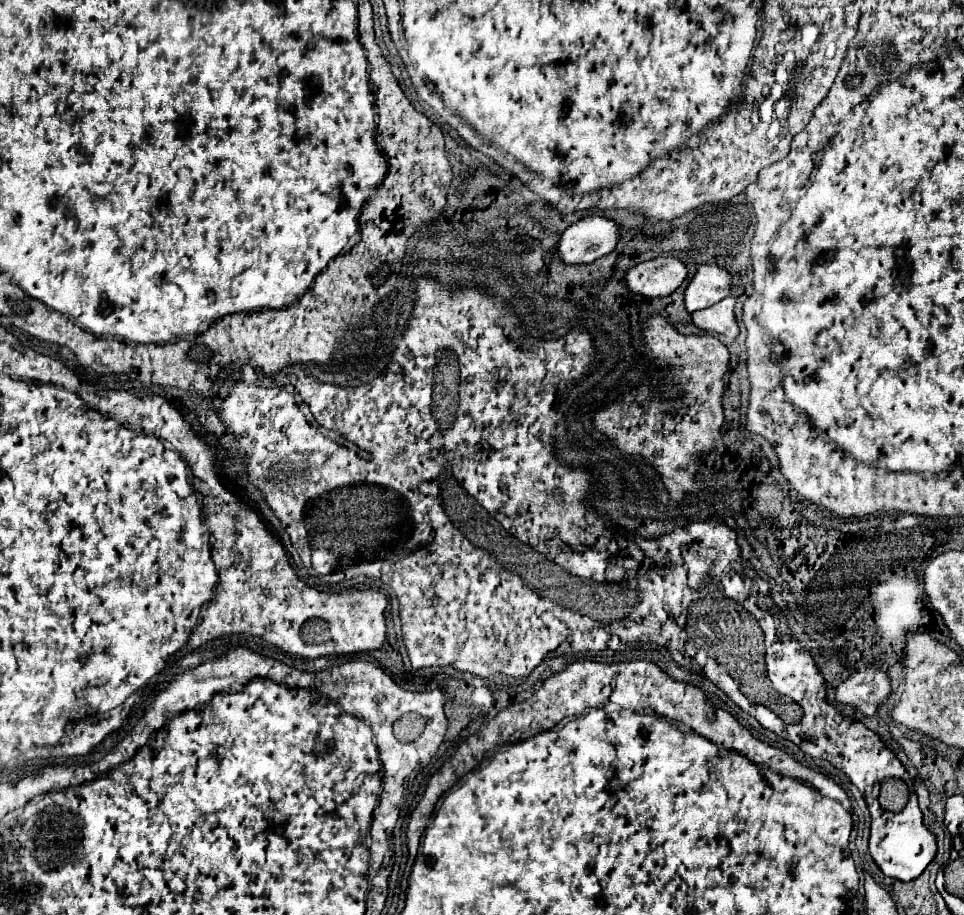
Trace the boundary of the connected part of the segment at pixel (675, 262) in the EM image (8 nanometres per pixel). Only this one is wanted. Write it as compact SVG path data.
M658 258L626 270L624 282L630 292L648 298L672 294L686 278L686 266L678 258Z

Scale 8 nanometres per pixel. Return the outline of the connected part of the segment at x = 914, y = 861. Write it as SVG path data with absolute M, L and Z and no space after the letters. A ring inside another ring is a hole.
M908 804L900 814L884 814L884 810L880 810L878 806L876 814L878 816L874 818L878 818L878 824L882 826L880 828L878 824L870 826L870 840L868 840L868 850L874 862L886 876L896 878L900 882L910 882L918 878L936 856L936 836L922 824L918 804Z

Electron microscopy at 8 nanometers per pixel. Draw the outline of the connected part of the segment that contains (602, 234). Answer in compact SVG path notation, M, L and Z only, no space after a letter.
M586 216L564 230L556 254L564 264L590 264L612 252L618 238L616 222L604 216Z

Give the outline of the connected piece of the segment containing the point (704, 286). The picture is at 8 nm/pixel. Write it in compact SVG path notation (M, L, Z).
M716 264L698 266L688 288L684 290L686 310L696 312L720 302L730 294L730 284L732 284L730 274L718 268Z

